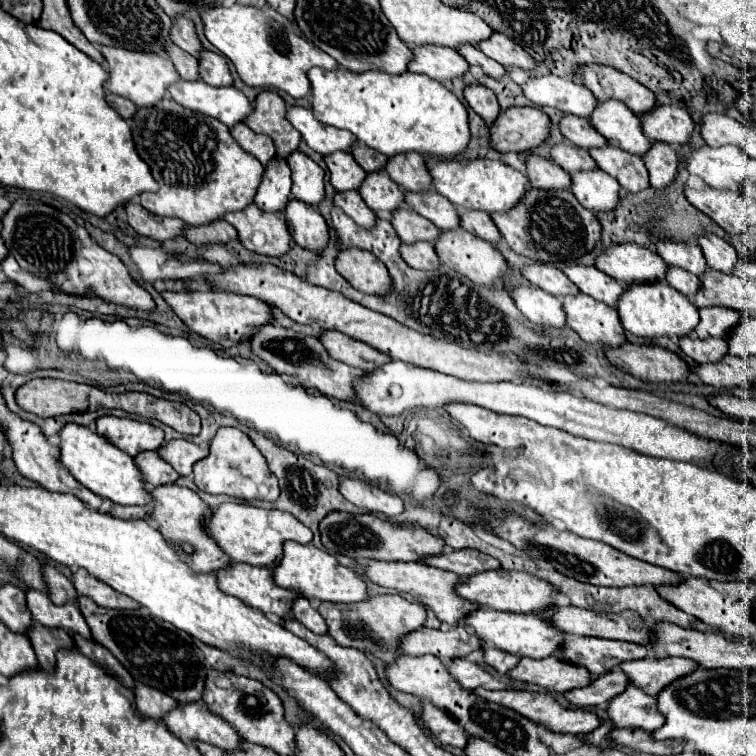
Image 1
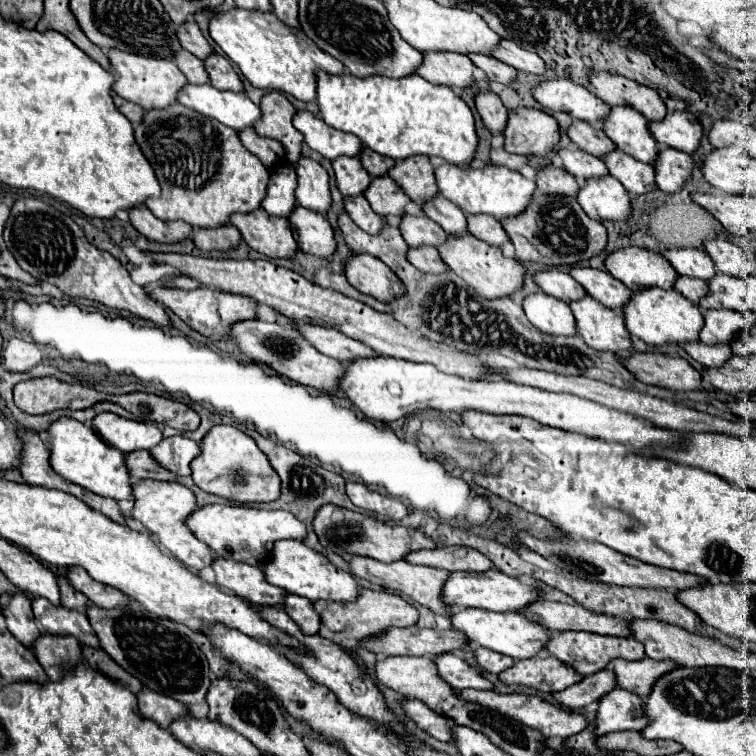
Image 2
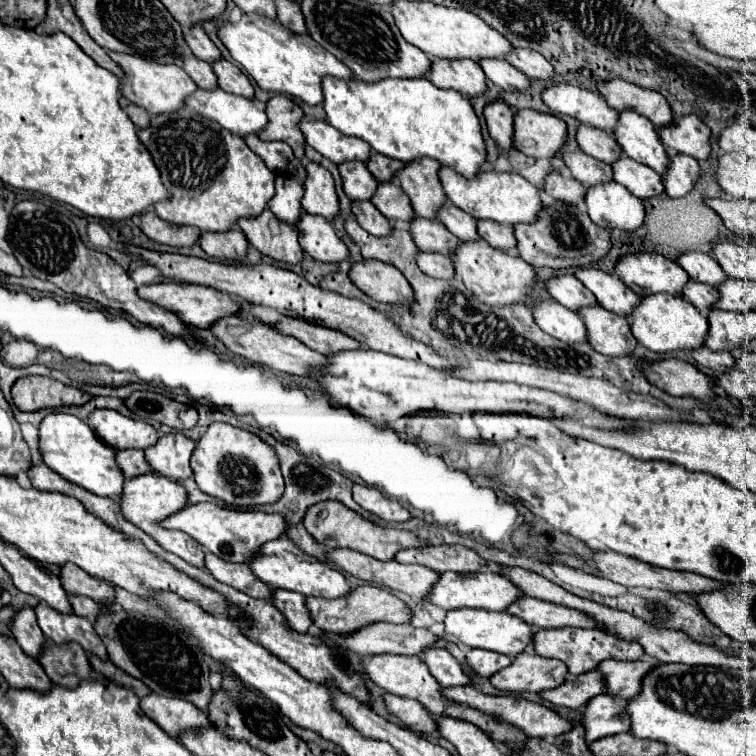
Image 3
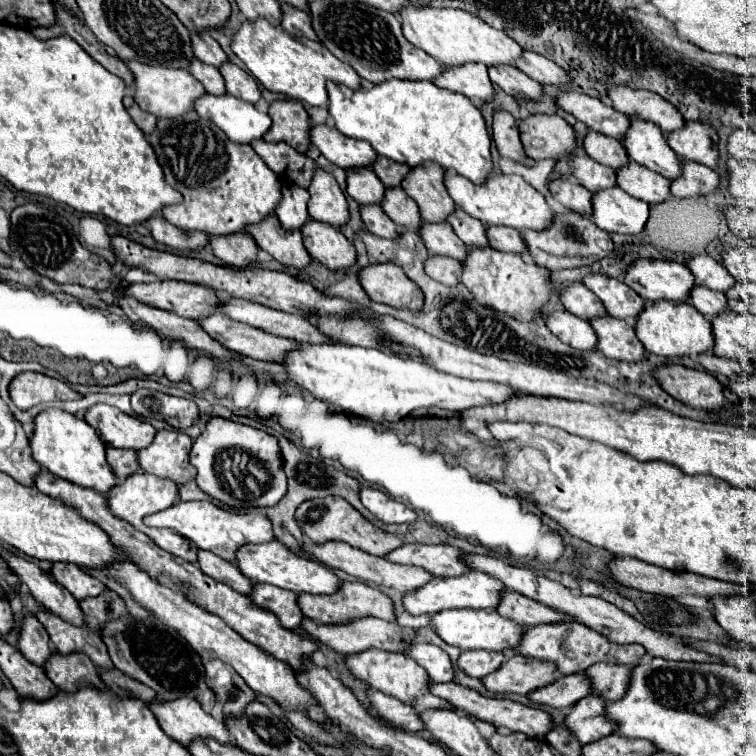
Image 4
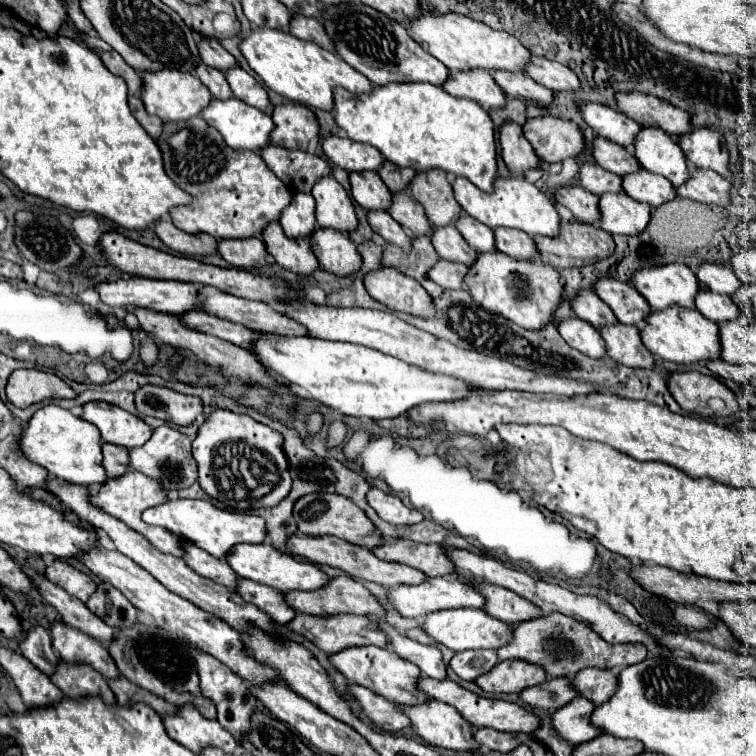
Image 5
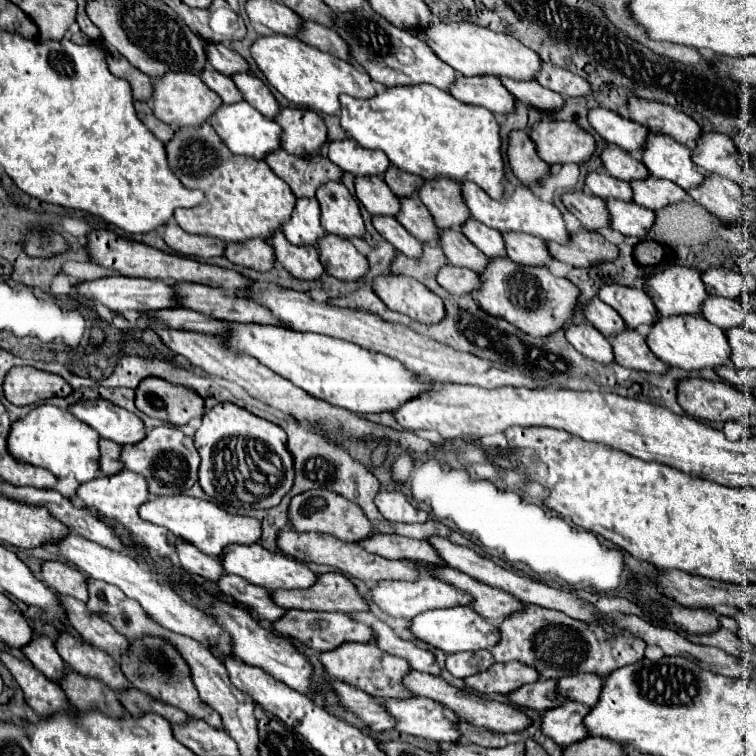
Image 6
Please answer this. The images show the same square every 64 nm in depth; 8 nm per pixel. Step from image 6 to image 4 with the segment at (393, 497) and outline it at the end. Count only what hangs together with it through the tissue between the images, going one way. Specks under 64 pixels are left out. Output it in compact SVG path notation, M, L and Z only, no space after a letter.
M360 488L360 500L362 504L382 522L386 524L412 524L416 520L416 512L412 508L406 508L404 504L388 498L384 492L378 488Z

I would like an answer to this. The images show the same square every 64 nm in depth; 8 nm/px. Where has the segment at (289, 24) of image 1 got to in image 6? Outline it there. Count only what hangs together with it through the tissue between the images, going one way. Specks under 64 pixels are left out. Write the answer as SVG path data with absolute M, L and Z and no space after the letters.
M258 36L250 46L250 54L260 72L266 76L268 84L296 106L304 106L324 114L336 114L340 110L338 96L342 92L354 98L372 98L376 94L366 72L350 62L334 58L328 52L320 52L318 48L312 48L294 36Z

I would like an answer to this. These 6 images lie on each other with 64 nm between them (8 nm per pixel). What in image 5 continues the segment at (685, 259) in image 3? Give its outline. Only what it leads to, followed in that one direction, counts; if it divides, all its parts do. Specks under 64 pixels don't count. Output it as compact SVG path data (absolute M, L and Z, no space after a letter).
M702 262L702 264L698 264L696 276L698 276L702 290L708 288L712 292L732 296L740 288L740 280L736 278L736 274L732 272L730 266L720 266L714 262Z

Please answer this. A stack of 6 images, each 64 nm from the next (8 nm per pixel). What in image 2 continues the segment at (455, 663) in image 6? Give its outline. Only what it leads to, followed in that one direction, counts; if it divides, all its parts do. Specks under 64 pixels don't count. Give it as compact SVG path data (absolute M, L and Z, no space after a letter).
M478 648L476 660L490 674L500 674L500 672L504 672L506 668L510 668L514 664L514 658L508 658L500 652L492 652L488 648Z

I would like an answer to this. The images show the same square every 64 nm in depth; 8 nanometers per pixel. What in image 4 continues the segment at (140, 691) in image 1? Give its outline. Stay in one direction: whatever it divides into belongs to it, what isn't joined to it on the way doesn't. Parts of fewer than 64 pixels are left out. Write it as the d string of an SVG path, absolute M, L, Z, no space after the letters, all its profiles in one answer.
M194 698L152 702L148 708L156 716L160 728L182 746L188 746L198 736L214 736L222 744L230 742L230 734L224 722L206 714Z

